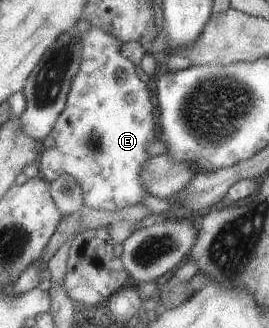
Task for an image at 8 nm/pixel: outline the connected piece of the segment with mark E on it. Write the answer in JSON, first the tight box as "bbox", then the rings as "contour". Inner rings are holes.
{"bbox":[38,26,160,211],"contour":[[[93,26],[86,32],[86,35],[84,35],[84,65],[82,65],[78,77],[74,79],[74,87],[72,88],[72,93],[70,93],[68,107],[66,107],[66,111],[60,116],[52,133],[56,145],[52,148],[44,149],[44,155],[42,155],[42,159],[38,164],[40,175],[49,182],[56,181],[59,177],[62,177],[62,175],[73,175],[76,177],[85,189],[86,205],[106,211],[123,211],[126,207],[140,205],[148,199],[148,196],[151,193],[148,193],[146,183],[144,183],[144,177],[142,177],[142,171],[144,171],[144,165],[152,159],[148,147],[150,147],[150,143],[160,135],[160,129],[158,129],[159,119],[157,118],[157,115],[154,115],[154,105],[152,105],[152,94],[154,93],[153,86],[151,86],[150,83],[146,83],[146,81],[140,77],[138,65],[122,53],[122,47],[124,47],[124,41],[120,41],[115,35],[110,35],[110,33],[104,31],[101,27]],[[118,71],[124,71],[127,75],[127,79],[120,81]]]}

